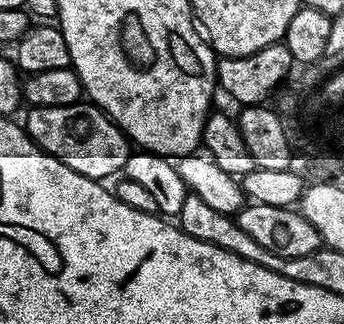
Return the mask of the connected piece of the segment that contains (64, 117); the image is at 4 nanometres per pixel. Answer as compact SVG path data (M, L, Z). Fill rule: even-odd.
M77 103L66 107L31 106L27 110L28 118L22 121L22 128L38 148L54 155L70 171L86 175L90 179L103 182L104 177L115 178L128 161L130 142L116 125L116 122L91 103ZM115 173L117 173L115 175Z

